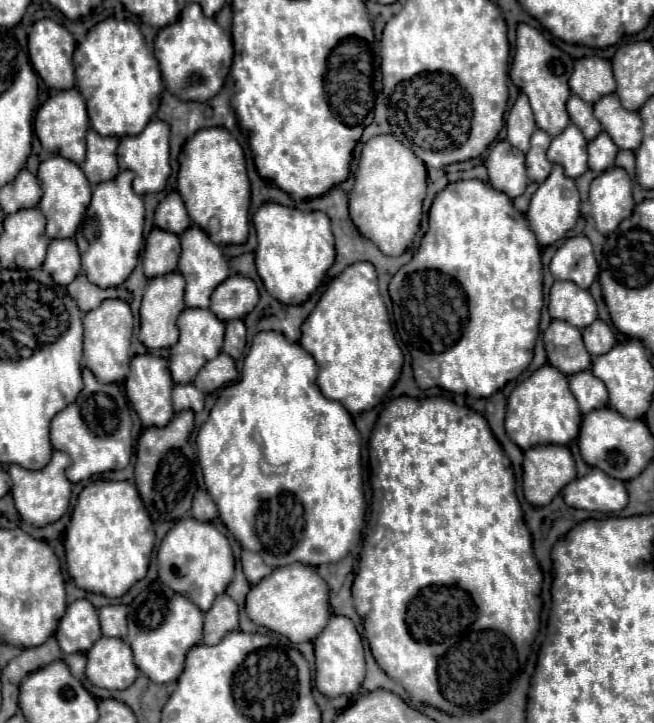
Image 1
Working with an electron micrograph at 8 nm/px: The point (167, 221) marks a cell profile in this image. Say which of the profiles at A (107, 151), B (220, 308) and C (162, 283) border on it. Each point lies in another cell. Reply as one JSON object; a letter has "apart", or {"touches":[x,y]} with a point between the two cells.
{"A":"apart","B":"apart","C":"apart"}

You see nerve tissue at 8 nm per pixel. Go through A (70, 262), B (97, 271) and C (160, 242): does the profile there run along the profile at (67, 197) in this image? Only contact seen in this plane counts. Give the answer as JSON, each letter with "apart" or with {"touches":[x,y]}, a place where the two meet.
{"A":{"touches":[62,238]},"B":{"touches":[84,212]},"C":"apart"}

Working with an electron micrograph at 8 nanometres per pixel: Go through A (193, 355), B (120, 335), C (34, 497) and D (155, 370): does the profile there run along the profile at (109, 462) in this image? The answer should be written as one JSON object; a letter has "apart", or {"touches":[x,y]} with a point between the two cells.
{"A":"apart","B":{"touches":[99,379]},"C":{"touches":[68,466]},"D":{"touches":[126,397]}}

